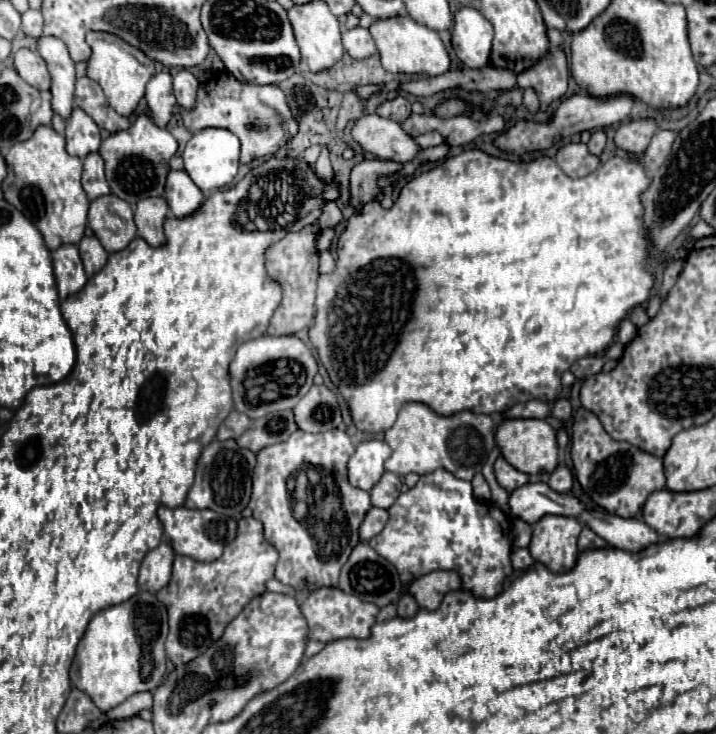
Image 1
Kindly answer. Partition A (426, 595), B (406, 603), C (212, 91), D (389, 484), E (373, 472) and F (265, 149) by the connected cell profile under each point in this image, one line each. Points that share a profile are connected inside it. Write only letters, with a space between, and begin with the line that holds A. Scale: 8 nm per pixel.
A
B
C F
D
E

